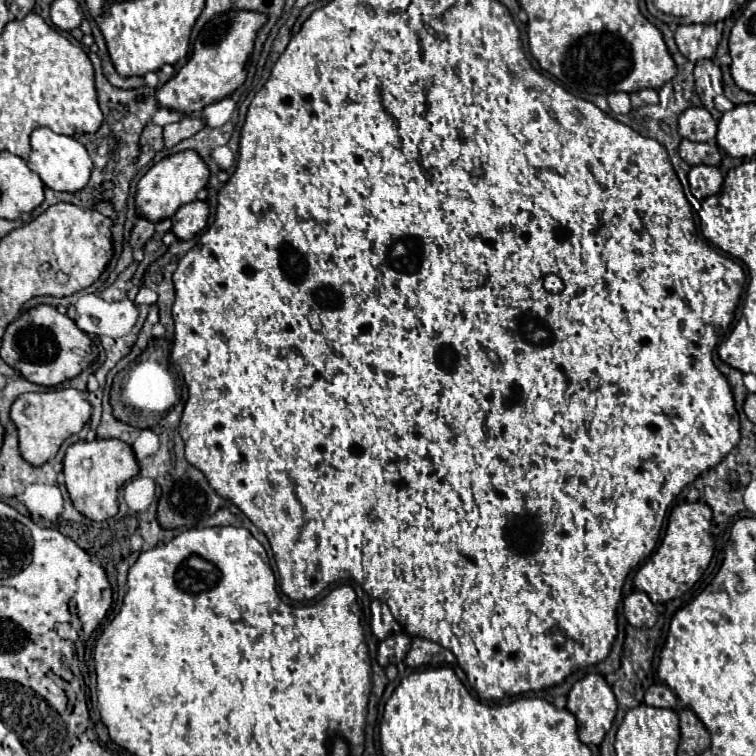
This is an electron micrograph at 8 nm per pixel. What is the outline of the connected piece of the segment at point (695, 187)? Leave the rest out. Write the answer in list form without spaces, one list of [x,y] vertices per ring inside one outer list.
[[[693,166],[691,172],[688,172],[688,182],[691,186],[691,194],[697,200],[703,200],[721,190],[723,176],[719,168],[711,166]]]

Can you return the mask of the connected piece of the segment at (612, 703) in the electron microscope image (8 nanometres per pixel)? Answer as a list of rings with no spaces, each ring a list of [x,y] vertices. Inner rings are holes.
[[[587,674],[567,694],[567,710],[579,720],[579,738],[585,744],[601,744],[617,712],[617,700],[601,674]]]

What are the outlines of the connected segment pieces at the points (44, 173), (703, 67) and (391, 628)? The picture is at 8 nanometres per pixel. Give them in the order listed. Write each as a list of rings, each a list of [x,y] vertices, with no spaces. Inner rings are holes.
[[[37,128],[31,134],[31,156],[27,166],[39,174],[43,184],[57,192],[79,192],[87,186],[93,162],[83,144],[79,144],[71,136],[61,136],[51,132],[49,128]]]
[[[699,60],[695,64],[695,90],[703,102],[703,106],[719,118],[721,114],[713,108],[713,98],[717,94],[723,94],[723,84],[721,84],[721,70],[715,60]]]
[[[374,599],[370,606],[371,630],[378,640],[383,641],[392,634],[402,632],[402,626],[391,614],[387,604]]]

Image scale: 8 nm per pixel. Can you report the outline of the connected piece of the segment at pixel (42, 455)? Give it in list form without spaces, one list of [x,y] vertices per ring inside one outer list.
[[[55,388],[41,394],[35,392],[23,394],[11,406],[11,420],[19,436],[19,452],[23,460],[27,460],[31,466],[43,466],[45,462],[53,460],[61,444],[69,436],[77,434],[87,424],[89,418],[91,418],[91,404],[83,398],[83,392],[75,388]]]

